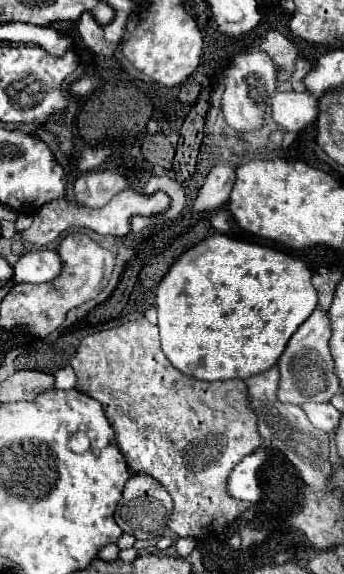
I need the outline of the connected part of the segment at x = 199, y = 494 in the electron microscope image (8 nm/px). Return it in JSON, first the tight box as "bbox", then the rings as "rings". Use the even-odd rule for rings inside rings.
{"bbox":[71,318,261,539],"rings":[[[145,318],[85,336],[73,356],[71,366],[77,374],[77,390],[93,396],[107,408],[105,414],[115,430],[119,450],[125,456],[131,472],[153,476],[173,496],[175,508],[169,520],[169,528],[177,536],[203,539],[209,536],[209,532],[220,534],[225,526],[235,522],[245,510],[253,506],[245,504],[245,500],[233,500],[229,492],[225,492],[229,470],[233,470],[239,460],[243,460],[247,454],[253,454],[261,446],[261,436],[255,426],[257,414],[249,404],[247,384],[243,380],[201,382],[181,374],[161,352],[157,326],[149,324]],[[225,410],[241,410],[237,428],[233,420],[235,414],[225,414]]]}

